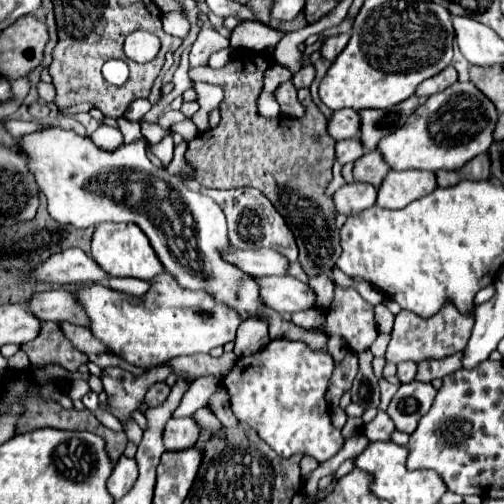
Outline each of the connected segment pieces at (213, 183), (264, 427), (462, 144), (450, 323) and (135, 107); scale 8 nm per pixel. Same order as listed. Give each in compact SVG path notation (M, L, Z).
M235 49L231 55L231 61L221 67L213 69L209 65L195 67L189 71L189 77L195 81L209 81L215 85L221 85L225 91L223 101L219 103L221 121L215 129L207 131L207 135L198 134L188 143L187 161L195 167L195 179L203 187L217 187L217 189L231 189L231 187L255 187L267 199L275 205L275 209L283 215L287 225L293 231L299 247L299 261L309 277L315 277L319 273L331 273L335 267L335 261L339 257L339 233L335 229L335 209L333 201L325 199L325 187L331 181L331 165L335 161L335 139L327 133L327 119L319 111L319 107L313 103L308 88L298 89L298 99L306 108L306 113L301 118L282 117L265 119L257 115L257 95L261 89L261 79L265 69L271 65L271 59L265 51L251 51L251 49Z
M273 339L255 355L239 357L225 375L223 387L227 389L235 417L253 427L277 455L309 455L323 463L343 445L341 431L327 417L329 405L325 393L333 369L329 353L315 351L303 341Z
M455 83L445 91L429 97L427 103L423 103L421 107L417 107L417 111L399 131L379 141L377 149L383 155L385 163L395 171L459 169L475 155L487 151L493 141L495 119L495 105L485 95L481 95L473 83Z
M445 301L439 313L425 319L419 317L407 309L401 309L399 315L395 315L395 325L391 331L391 341L385 353L387 361L401 363L401 361L423 361L423 359L443 359L447 355L453 355L455 351L463 351L473 329L473 311L461 313L451 301Z
M135 99L135 101L129 105L129 109L125 111L125 117L131 119L131 121L139 121L149 109L151 109L149 99Z

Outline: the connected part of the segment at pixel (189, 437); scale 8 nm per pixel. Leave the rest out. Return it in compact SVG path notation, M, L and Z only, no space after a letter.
M191 417L167 421L165 433L163 433L163 443L167 451L181 451L181 449L193 447L197 439L199 439L199 425Z

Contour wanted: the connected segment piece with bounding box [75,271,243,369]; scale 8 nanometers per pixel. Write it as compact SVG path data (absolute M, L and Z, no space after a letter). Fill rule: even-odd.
M165 271L151 279L151 289L141 297L115 291L103 283L85 283L75 291L75 299L89 317L91 333L113 355L143 369L179 355L209 353L213 347L233 341L243 321L231 307L215 303L205 291L179 289Z

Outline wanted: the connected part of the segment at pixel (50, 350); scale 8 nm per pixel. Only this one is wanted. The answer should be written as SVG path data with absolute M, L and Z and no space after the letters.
M41 323L41 331L39 335L29 341L23 343L21 349L27 353L31 365L47 365L47 363L59 363L69 371L77 371L79 365L87 363L87 355L83 355L81 351L77 351L73 347L73 355L71 355L71 341L61 333L57 323Z

